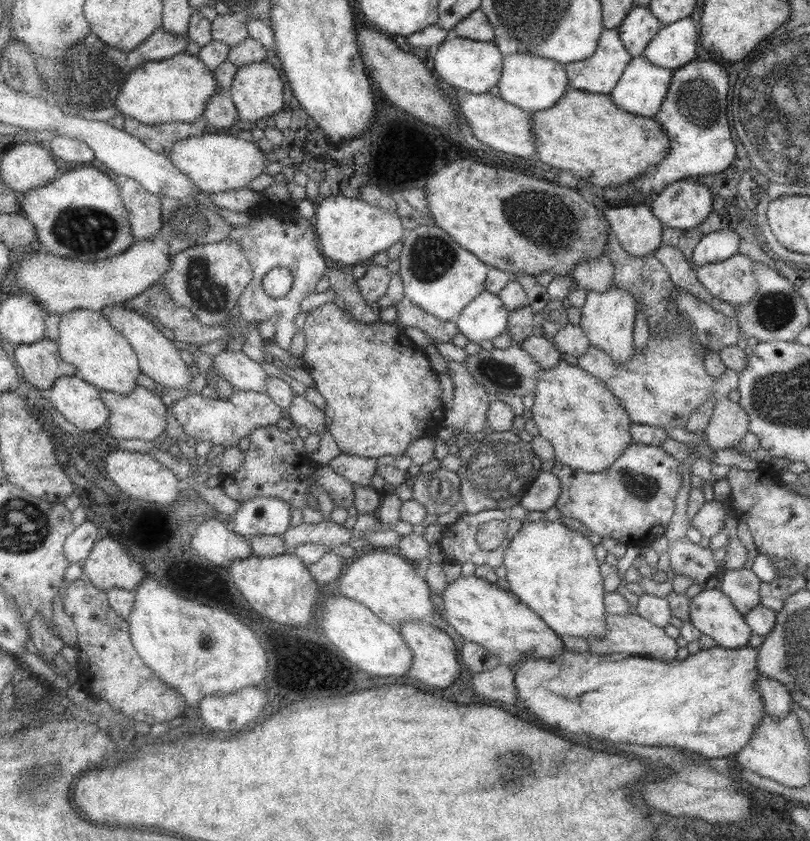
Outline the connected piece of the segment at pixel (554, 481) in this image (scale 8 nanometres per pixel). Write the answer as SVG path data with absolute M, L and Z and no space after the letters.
M542 471L531 481L520 505L531 512L544 512L560 498L560 480L551 471Z

